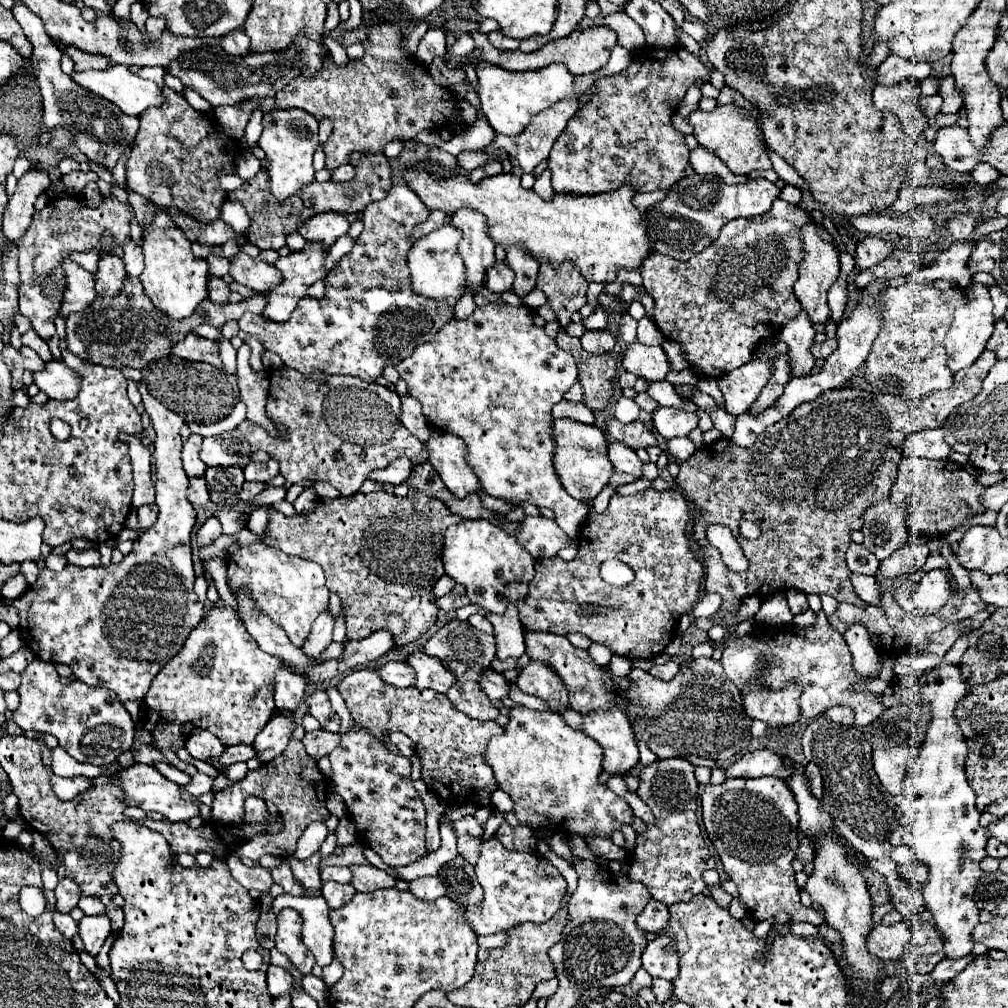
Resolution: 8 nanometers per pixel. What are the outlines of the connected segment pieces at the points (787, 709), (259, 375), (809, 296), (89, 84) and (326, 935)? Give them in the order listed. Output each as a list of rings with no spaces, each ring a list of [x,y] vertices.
[[[752,685],[742,697],[748,717],[760,719],[768,723],[768,727],[784,727],[792,725],[800,719],[798,711],[798,693],[796,687],[788,687],[782,691],[770,691],[766,687]]]
[[[242,343],[242,347],[238,349],[238,389],[240,389],[240,401],[246,405],[246,421],[248,423],[256,423],[258,427],[264,427],[268,431],[268,435],[276,435],[274,433],[274,425],[268,419],[266,411],[264,411],[264,403],[268,397],[269,378],[265,372],[254,372],[250,369],[250,347],[246,343]]]
[[[808,223],[806,227],[800,229],[802,239],[804,239],[804,261],[800,263],[800,277],[794,285],[794,295],[800,301],[802,309],[808,313],[810,323],[824,323],[830,317],[830,307],[828,307],[828,289],[832,287],[832,283],[838,279],[840,275],[840,263],[838,263],[838,255],[834,251],[834,247],[826,241],[820,239],[818,235],[820,227],[816,223]]]
[[[112,65],[108,71],[74,71],[70,77],[86,91],[118,105],[126,115],[138,117],[148,107],[160,107],[164,103],[156,83],[144,81],[124,65]]]
[[[280,895],[272,901],[270,911],[278,913],[284,907],[292,907],[300,911],[304,919],[304,931],[302,931],[302,941],[304,945],[312,951],[316,965],[326,967],[332,963],[332,937],[334,937],[334,927],[328,921],[330,907],[326,905],[324,897],[294,897],[294,895]]]

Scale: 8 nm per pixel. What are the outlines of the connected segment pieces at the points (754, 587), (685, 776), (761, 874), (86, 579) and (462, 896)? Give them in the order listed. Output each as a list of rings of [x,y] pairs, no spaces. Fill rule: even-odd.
[[[984,351],[980,359],[954,375],[954,385],[946,391],[936,391],[924,399],[904,399],[892,395],[874,395],[862,389],[836,389],[826,391],[820,399],[812,403],[802,403],[788,415],[788,419],[780,419],[756,439],[752,447],[732,445],[730,439],[720,439],[712,445],[704,445],[694,455],[690,455],[682,465],[676,477],[678,487],[684,491],[686,499],[692,503],[694,527],[692,537],[700,545],[704,555],[704,591],[718,593],[722,597],[722,605],[711,617],[717,625],[722,625],[723,612],[736,613],[740,601],[748,595],[772,597],[786,589],[798,589],[804,593],[830,595],[838,601],[864,605],[864,601],[856,595],[850,583],[850,571],[844,561],[844,553],[850,545],[850,533],[860,531],[864,523],[864,513],[876,501],[886,499],[890,495],[890,487],[896,481],[896,467],[902,457],[902,443],[908,435],[916,431],[926,431],[932,427],[940,427],[948,413],[952,413],[962,403],[970,401],[982,387],[984,375],[988,375],[990,367],[996,363],[996,355],[992,351]],[[748,519],[760,527],[760,537],[748,541],[740,535],[740,521]],[[710,523],[724,523],[732,529],[734,537],[740,541],[744,555],[750,561],[750,567],[744,573],[734,573],[726,569],[722,563],[722,555],[718,549],[710,547],[706,541],[706,527]]]
[[[684,757],[662,759],[656,761],[640,771],[640,787],[638,795],[650,805],[656,821],[646,829],[646,833],[638,835],[634,859],[630,859],[630,873],[632,881],[640,881],[650,891],[652,899],[672,905],[678,901],[688,901],[694,895],[702,893],[706,883],[702,873],[706,869],[714,869],[714,857],[702,839],[702,831],[696,819],[696,803],[682,803],[682,789],[696,791],[696,777],[694,765]]]
[[[726,779],[720,785],[706,785],[702,791],[702,817],[724,871],[738,885],[740,899],[754,921],[772,921],[776,913],[786,911],[794,921],[824,923],[818,911],[800,905],[790,865],[798,849],[798,803],[784,779]]]
[[[138,385],[142,403],[150,415],[152,427],[156,429],[154,441],[154,485],[156,505],[160,507],[158,519],[144,535],[134,541],[132,553],[120,563],[108,567],[76,567],[66,565],[60,573],[42,569],[36,583],[26,589],[16,601],[4,599],[5,603],[16,605],[20,613],[20,637],[24,645],[42,661],[68,665],[76,679],[90,687],[106,687],[114,691],[122,701],[142,701],[150,689],[152,679],[184,645],[188,633],[202,621],[204,609],[194,593],[194,569],[190,555],[190,533],[196,523],[196,511],[186,499],[188,475],[182,469],[182,439],[180,427],[186,423],[174,411],[160,405],[142,385]]]
[[[462,857],[452,859],[452,863],[440,867],[438,877],[444,881],[446,895],[452,901],[460,905],[480,905],[484,891],[474,875],[474,867],[468,861]]]

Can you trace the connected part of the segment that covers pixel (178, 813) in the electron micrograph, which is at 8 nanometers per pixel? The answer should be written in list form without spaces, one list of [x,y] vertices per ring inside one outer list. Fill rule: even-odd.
[[[136,763],[136,765],[128,767],[128,769],[120,769],[110,783],[124,791],[124,803],[126,805],[134,805],[134,807],[140,807],[144,811],[158,811],[170,821],[188,821],[194,815],[198,815],[196,803],[194,801],[184,801],[180,797],[182,789],[176,783],[168,781],[164,775],[160,775],[152,765]]]

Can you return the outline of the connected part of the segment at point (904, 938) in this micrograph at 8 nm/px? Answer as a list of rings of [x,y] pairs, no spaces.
[[[900,921],[896,925],[878,925],[868,933],[868,951],[880,959],[900,959],[906,951],[910,925]]]

